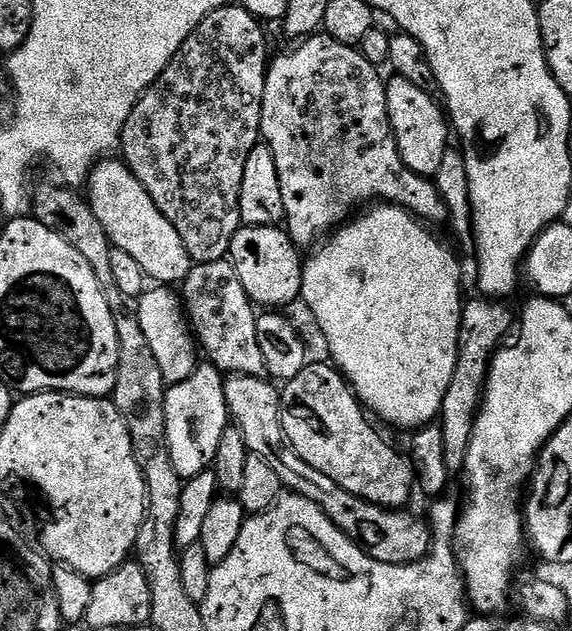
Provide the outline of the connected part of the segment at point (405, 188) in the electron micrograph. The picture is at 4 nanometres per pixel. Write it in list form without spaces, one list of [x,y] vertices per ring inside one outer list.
[[[325,33],[311,35],[310,38],[301,40],[295,47],[298,47],[295,51],[290,51],[287,55],[278,55],[275,59],[273,56],[269,60],[266,69],[266,84],[264,85],[264,101],[260,113],[261,138],[264,140],[265,146],[272,149],[272,157],[276,161],[276,173],[280,177],[280,197],[284,197],[284,213],[286,214],[284,225],[294,243],[300,249],[307,249],[306,247],[312,244],[312,246],[315,246],[317,244],[316,239],[321,240],[327,233],[343,226],[355,212],[373,204],[375,201],[403,207],[405,211],[430,225],[435,225],[434,223],[445,224],[448,219],[446,206],[436,189],[436,185],[427,176],[412,173],[412,169],[408,169],[408,165],[404,165],[404,161],[400,157],[398,142],[394,140],[394,130],[390,127],[390,118],[386,108],[386,83],[384,79],[378,76],[381,75],[379,68],[373,67],[362,56],[358,47],[344,45]]]

